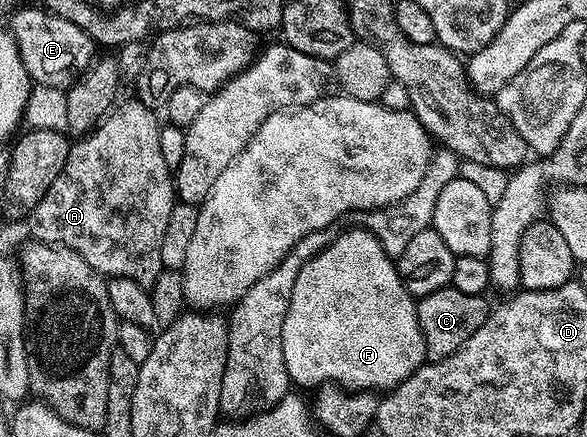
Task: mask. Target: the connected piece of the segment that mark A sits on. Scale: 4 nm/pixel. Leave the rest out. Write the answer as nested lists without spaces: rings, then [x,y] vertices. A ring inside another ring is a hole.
[[[139,101],[123,102],[110,110],[88,134],[70,145],[63,170],[27,216],[29,230],[33,233],[30,235],[36,241],[68,246],[79,252],[79,256],[83,256],[98,274],[109,278],[130,278],[148,288],[155,284],[155,276],[159,276],[163,268],[163,232],[167,232],[167,220],[175,205],[175,178],[159,148],[162,123],[157,122],[153,115],[156,113]]]

